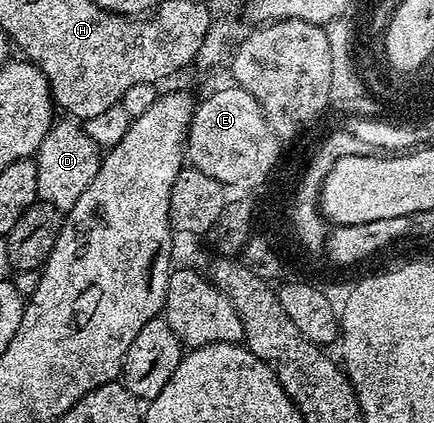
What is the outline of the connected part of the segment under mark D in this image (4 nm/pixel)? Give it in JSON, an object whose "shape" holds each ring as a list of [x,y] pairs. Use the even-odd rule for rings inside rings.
{"shape":[[[60,119],[53,123],[34,159],[38,170],[39,199],[55,208],[67,210],[78,202],[78,198],[82,198],[82,190],[94,182],[94,174],[98,174],[100,169],[102,148],[75,119]]]}

